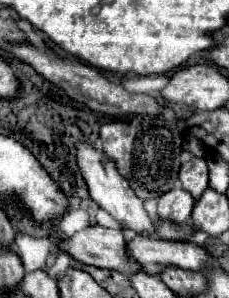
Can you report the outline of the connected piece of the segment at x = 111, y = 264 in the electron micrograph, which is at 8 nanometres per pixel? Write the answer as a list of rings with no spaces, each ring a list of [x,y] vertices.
[[[89,226],[85,230],[75,232],[71,238],[59,238],[59,250],[67,252],[73,260],[81,264],[91,264],[97,268],[109,270],[125,270],[127,274],[139,272],[139,264],[129,260],[127,242],[123,230]]]

